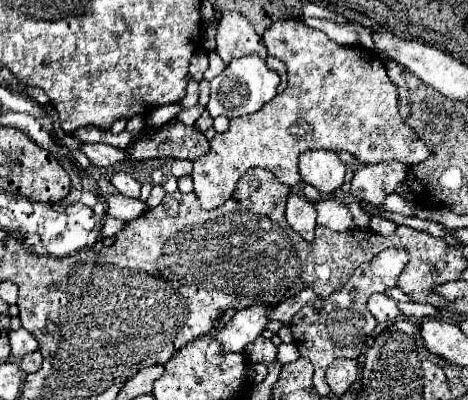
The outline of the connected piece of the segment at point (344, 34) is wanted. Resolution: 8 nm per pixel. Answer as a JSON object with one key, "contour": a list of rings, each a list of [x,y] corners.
{"contour":[[[301,18],[307,26],[311,28],[317,28],[317,30],[323,30],[325,34],[329,34],[335,42],[339,44],[349,44],[349,46],[357,46],[359,44],[359,32],[361,30],[367,30],[369,34],[373,34],[372,27],[364,27],[361,24],[335,24],[331,20],[325,20],[325,18]]]}

